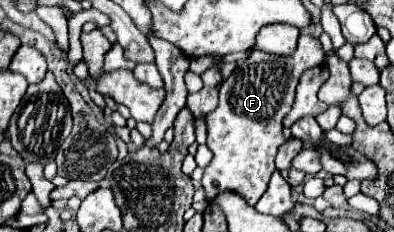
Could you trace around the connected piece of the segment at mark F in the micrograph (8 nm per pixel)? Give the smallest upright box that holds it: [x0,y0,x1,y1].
[202,35,324,205]

